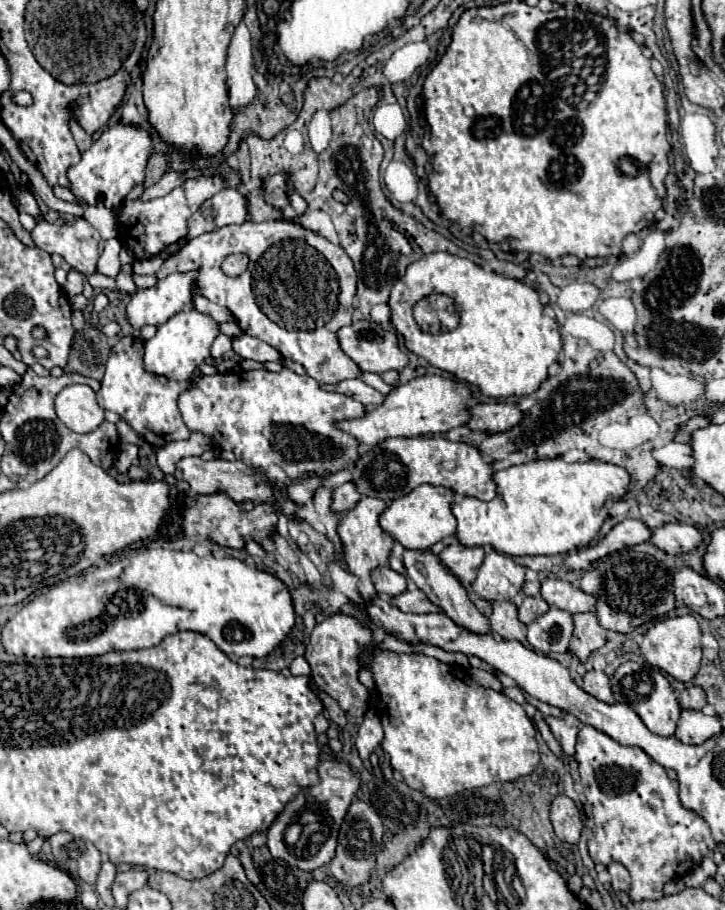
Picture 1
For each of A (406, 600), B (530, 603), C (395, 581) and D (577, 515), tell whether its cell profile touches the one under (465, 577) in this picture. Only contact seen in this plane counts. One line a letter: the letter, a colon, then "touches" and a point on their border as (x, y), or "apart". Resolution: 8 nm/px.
A: apart
B: apart
C: apart
D: touches (469, 546)

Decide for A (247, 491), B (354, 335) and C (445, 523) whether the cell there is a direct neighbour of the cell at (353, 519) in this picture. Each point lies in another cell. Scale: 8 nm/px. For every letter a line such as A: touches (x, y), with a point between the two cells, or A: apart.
A: apart
B: apart
C: touches (382, 528)

